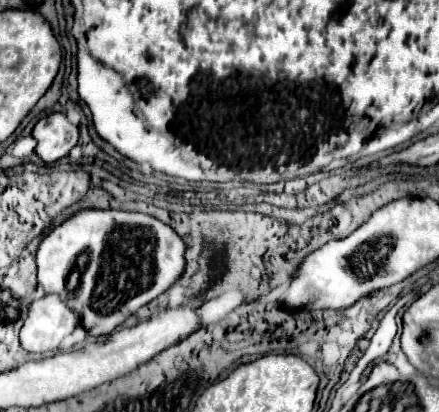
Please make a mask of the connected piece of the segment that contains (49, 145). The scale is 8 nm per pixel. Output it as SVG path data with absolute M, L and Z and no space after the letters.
M54 112L54 114L42 118L34 126L32 136L38 140L36 154L44 162L56 162L78 144L80 128L78 128L78 124L72 124L66 118L66 114Z

